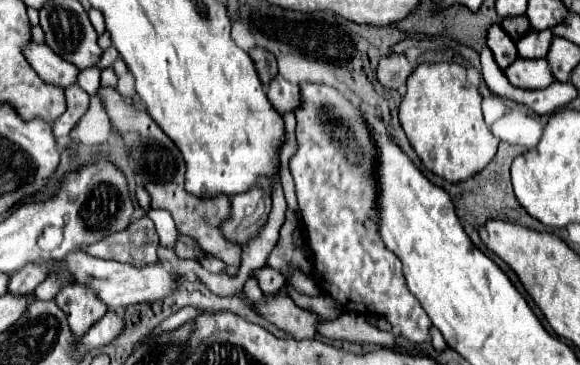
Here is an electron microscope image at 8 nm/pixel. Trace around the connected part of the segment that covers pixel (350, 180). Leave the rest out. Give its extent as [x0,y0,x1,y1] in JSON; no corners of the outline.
[289,84,431,344]

